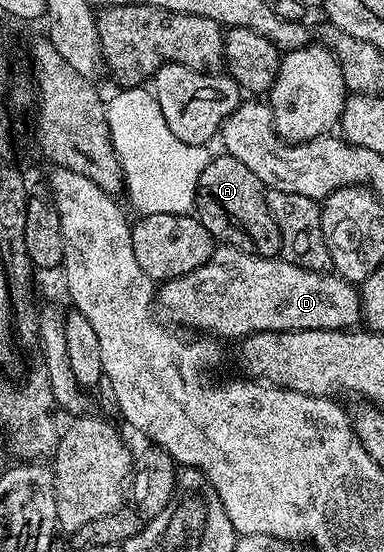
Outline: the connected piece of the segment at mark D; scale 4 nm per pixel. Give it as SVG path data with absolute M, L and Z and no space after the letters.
M223 244L217 245L210 260L206 260L202 268L194 268L194 272L186 276L171 278L169 282L163 283L158 290L158 306L162 314L164 309L163 317L169 323L177 322L172 323L177 327L193 326L196 330L205 330L208 333L205 335L220 340L243 340L249 334L283 330L348 330L355 327L362 318L359 289L339 274L307 270L293 262L284 261L280 256L263 258Z

